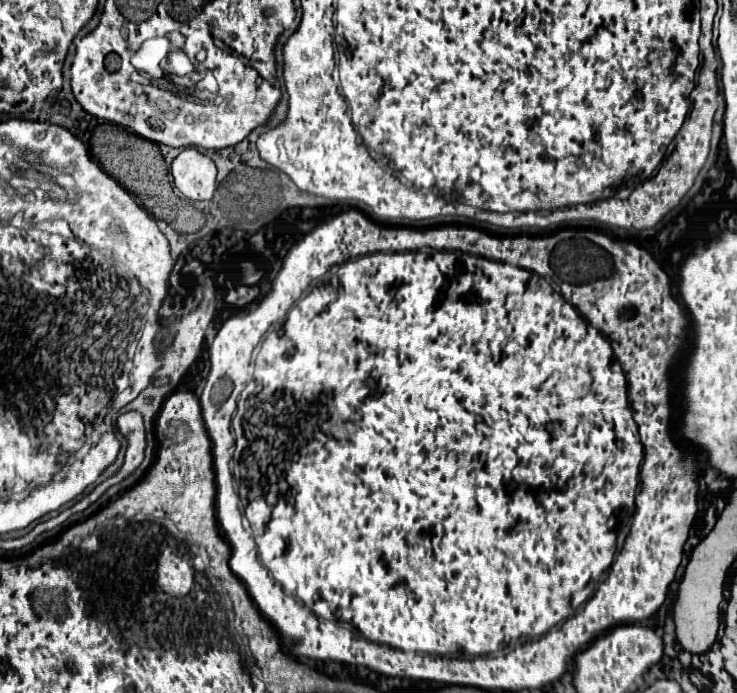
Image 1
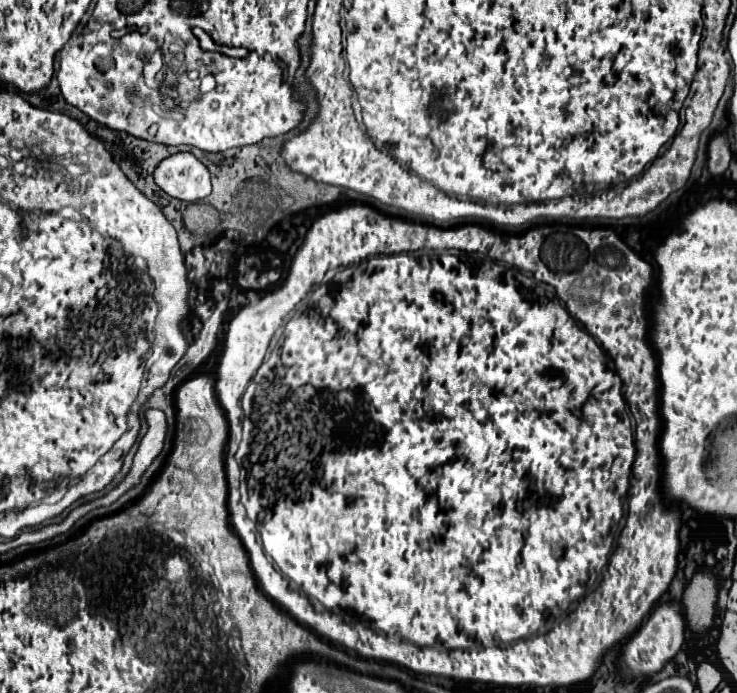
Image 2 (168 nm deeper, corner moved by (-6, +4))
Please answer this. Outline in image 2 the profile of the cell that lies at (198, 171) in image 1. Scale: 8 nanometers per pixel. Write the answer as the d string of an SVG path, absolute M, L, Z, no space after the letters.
M177 152L155 170L155 182L173 198L199 202L211 194L211 172L191 152Z

